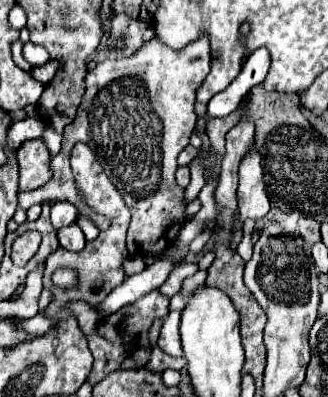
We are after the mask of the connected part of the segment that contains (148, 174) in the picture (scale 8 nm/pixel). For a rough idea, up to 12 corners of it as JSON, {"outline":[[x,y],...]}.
{"outline":[[156,37],[86,75],[52,177],[18,205],[82,209],[84,141],[132,213],[130,255],[184,223],[174,173],[210,73],[206,37]]}

